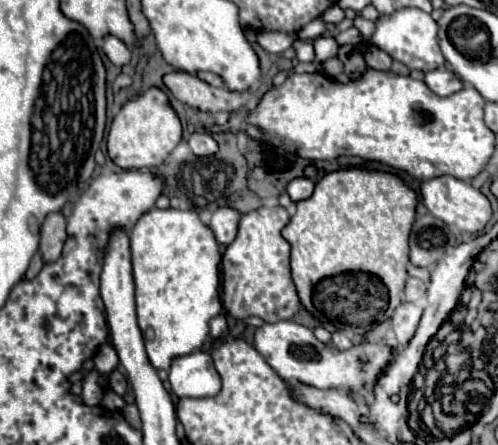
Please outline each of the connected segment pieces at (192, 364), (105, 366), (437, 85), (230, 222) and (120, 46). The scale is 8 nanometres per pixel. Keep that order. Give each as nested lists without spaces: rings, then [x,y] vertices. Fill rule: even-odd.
[[[196,351],[176,357],[170,367],[170,387],[176,397],[214,397],[222,385],[210,353]]]
[[[106,343],[106,345],[102,345],[102,347],[98,349],[98,353],[96,353],[96,357],[94,357],[94,363],[96,363],[98,371],[100,371],[100,385],[104,387],[104,385],[106,385],[106,375],[108,375],[110,371],[114,371],[120,361],[118,361],[118,355],[116,355],[114,347],[112,347],[110,343]]]
[[[434,69],[434,71],[426,73],[424,83],[426,83],[436,95],[442,95],[442,97],[452,95],[452,93],[456,93],[456,91],[460,91],[460,89],[464,87],[462,79],[460,79],[456,73],[452,73],[450,69]]]
[[[220,207],[212,215],[210,229],[214,231],[218,243],[230,245],[236,239],[238,223],[240,223],[240,213],[236,209],[232,209],[232,207]]]
[[[106,35],[106,37],[104,37],[102,51],[104,51],[106,57],[108,57],[114,65],[118,65],[118,67],[122,67],[122,65],[126,65],[126,63],[130,61],[130,49],[126,47],[124,41],[120,41],[120,39],[114,37],[114,35]]]

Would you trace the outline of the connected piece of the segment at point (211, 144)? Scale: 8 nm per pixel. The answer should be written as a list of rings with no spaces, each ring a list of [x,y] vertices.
[[[208,131],[192,133],[188,143],[190,143],[196,157],[210,157],[210,155],[214,155],[218,151],[218,145],[216,145],[216,141],[212,139],[212,135]]]

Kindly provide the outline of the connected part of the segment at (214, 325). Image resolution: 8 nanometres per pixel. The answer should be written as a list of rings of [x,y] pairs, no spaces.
[[[216,315],[216,317],[210,321],[210,335],[212,335],[212,339],[222,337],[226,331],[228,331],[226,317],[224,317],[224,315]]]

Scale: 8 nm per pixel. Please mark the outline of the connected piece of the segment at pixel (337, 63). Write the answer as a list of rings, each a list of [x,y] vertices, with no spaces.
[[[332,57],[332,59],[322,61],[322,67],[324,67],[326,75],[330,75],[330,77],[338,77],[344,71],[344,65],[342,65],[342,61],[338,57]]]

